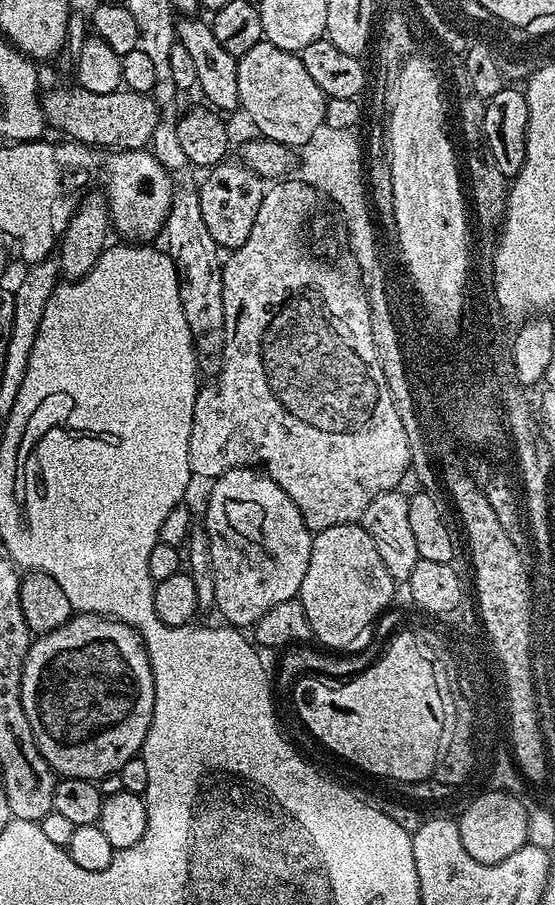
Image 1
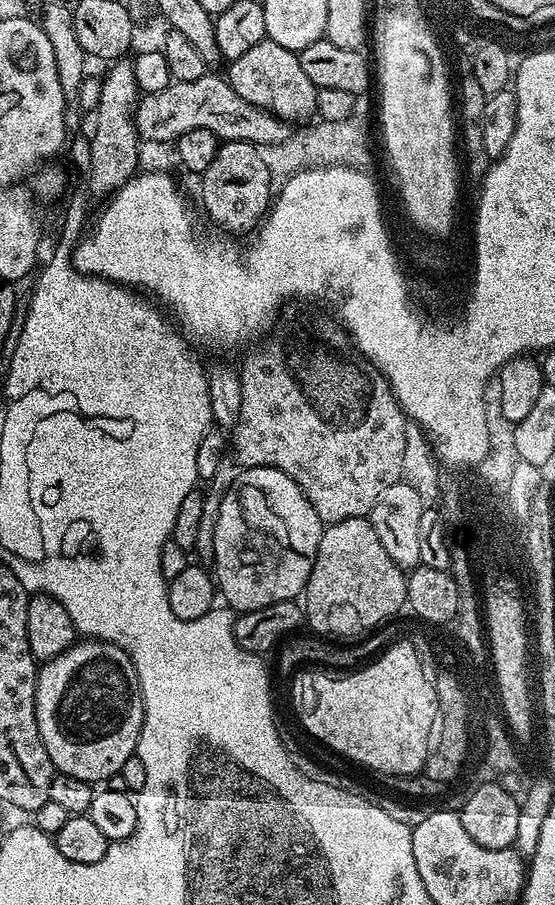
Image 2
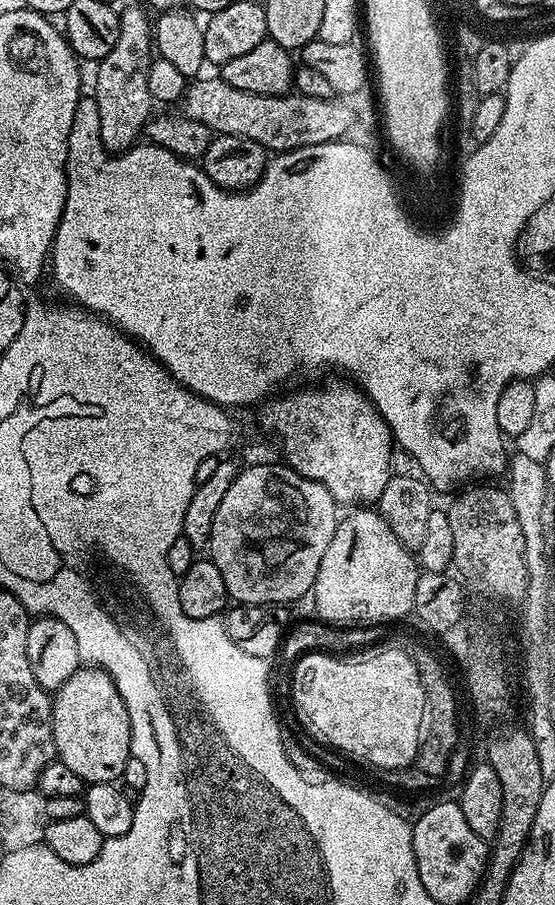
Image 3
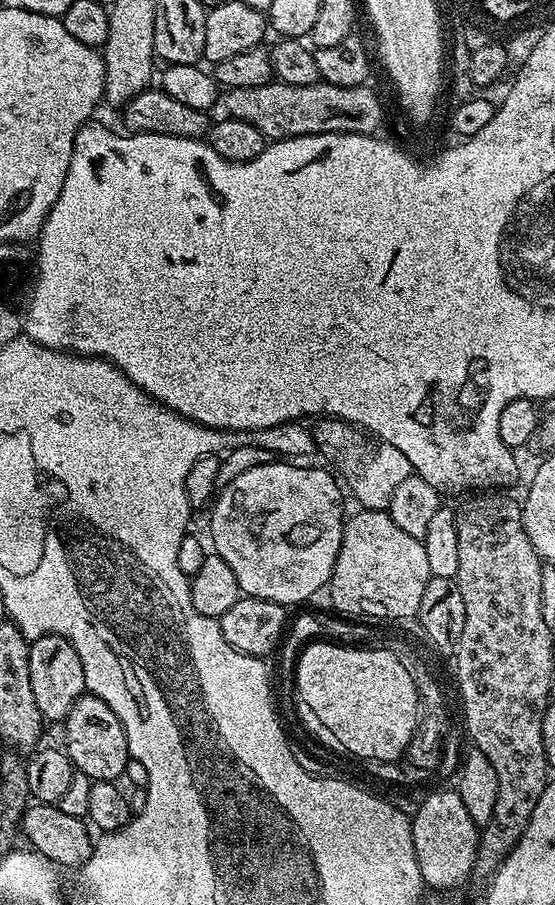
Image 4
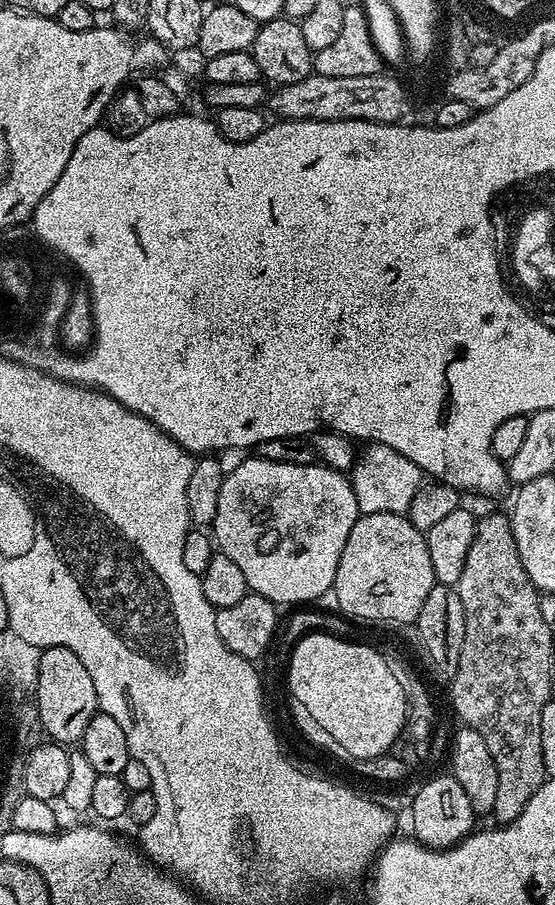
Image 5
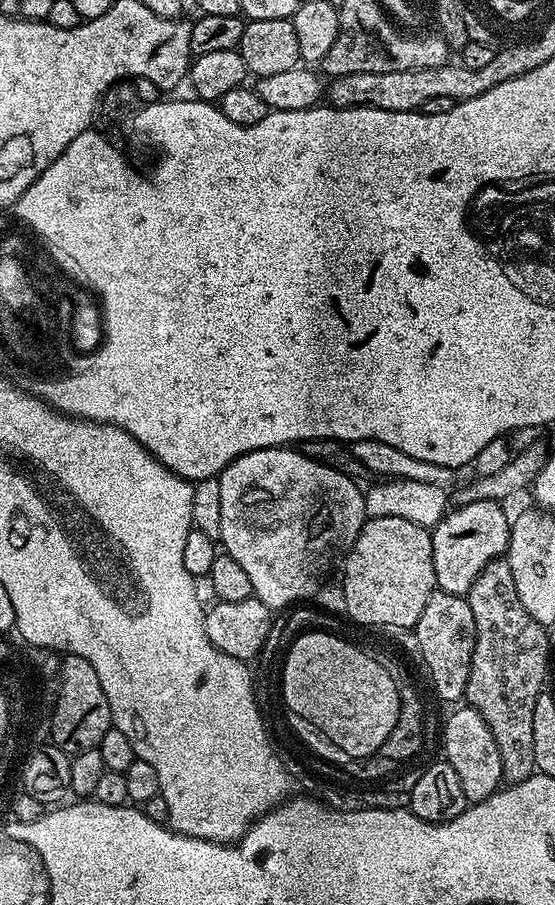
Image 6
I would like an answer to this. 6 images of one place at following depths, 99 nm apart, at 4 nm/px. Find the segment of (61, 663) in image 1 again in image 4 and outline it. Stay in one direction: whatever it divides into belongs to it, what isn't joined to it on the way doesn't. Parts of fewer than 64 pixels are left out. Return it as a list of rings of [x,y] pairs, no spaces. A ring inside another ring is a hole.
[[[91,694],[78,697],[68,715],[62,721],[64,727],[63,747],[69,758],[72,759],[72,767],[77,772],[89,777],[92,782],[98,780],[119,781],[125,775],[130,759],[126,734],[122,730],[122,722],[102,698]]]

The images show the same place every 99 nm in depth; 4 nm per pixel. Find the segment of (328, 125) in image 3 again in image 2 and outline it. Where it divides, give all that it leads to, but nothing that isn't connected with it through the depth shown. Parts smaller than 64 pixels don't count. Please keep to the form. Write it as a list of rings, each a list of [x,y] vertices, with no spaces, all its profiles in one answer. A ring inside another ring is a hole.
[[[205,74],[202,78],[194,78],[194,82],[173,80],[171,84],[166,86],[166,90],[141,95],[140,99],[136,101],[135,117],[136,132],[140,135],[141,141],[153,140],[156,144],[164,144],[167,140],[168,143],[174,142],[190,130],[210,130],[210,134],[214,134],[222,142],[226,140],[248,140],[254,145],[286,142],[290,135],[289,121],[281,120],[274,113],[246,102],[246,98],[239,96],[228,85],[228,81],[223,75]]]

